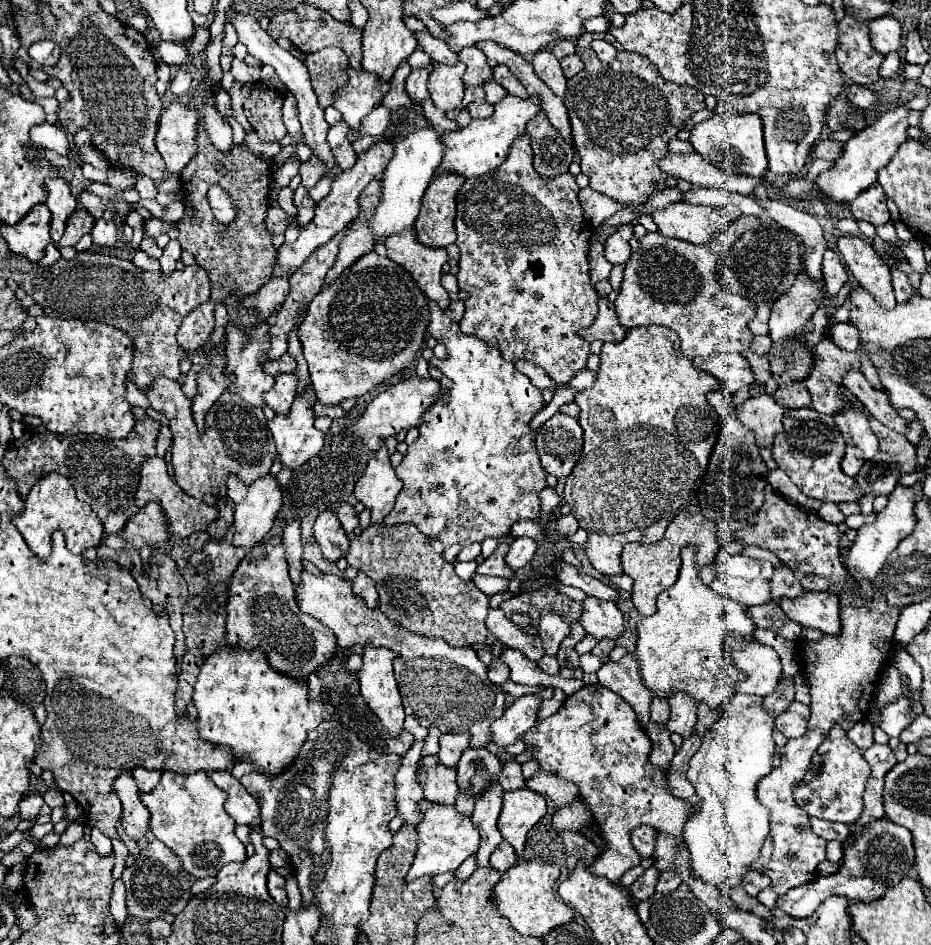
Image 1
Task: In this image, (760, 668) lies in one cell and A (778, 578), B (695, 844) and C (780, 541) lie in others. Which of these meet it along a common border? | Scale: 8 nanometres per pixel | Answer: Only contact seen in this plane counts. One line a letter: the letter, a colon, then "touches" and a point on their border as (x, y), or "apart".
A: apart
B: touches (751, 694)
C: apart

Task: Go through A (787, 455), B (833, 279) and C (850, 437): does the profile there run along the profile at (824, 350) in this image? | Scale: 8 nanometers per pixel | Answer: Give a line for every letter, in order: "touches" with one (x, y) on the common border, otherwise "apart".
A: touches (821, 412)
B: apart
C: touches (851, 406)

